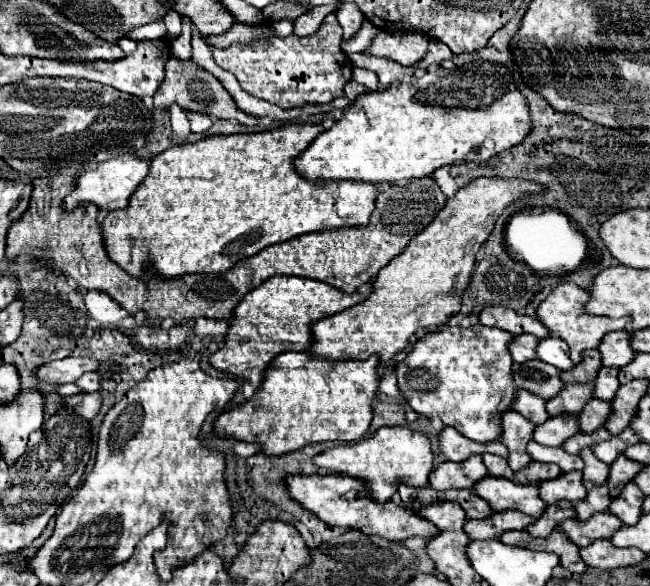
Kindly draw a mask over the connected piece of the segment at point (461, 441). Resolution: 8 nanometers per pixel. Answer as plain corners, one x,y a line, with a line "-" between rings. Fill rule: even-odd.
444,427
440,433
440,447
448,461
462,461
472,455
482,455
482,453
494,453
500,457
508,457
508,447
502,441
492,441
492,443
476,443
458,433
452,427

